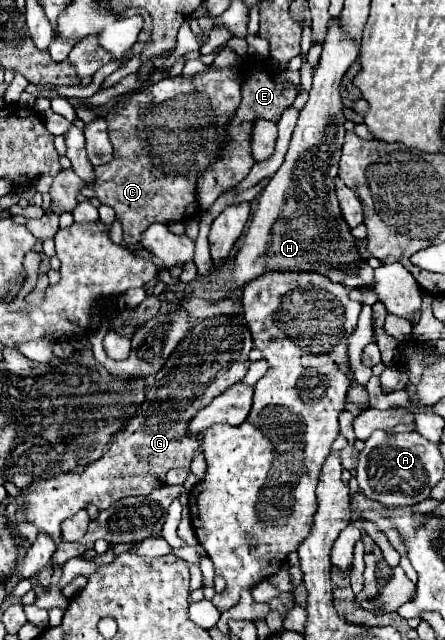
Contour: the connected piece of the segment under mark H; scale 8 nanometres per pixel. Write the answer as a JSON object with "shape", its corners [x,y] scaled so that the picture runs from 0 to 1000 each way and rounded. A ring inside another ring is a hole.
{"shape":[[[762,27],[739,39],[726,83],[703,117],[703,139],[690,164],[672,177],[672,189],[640,242],[636,258],[582,308],[582,327],[560,352],[555,373],[524,408],[524,445],[551,445],[596,423],[613,420],[694,420],[757,439],[784,452],[838,445],[838,420],[816,414],[798,395],[798,377],[766,342],[753,308],[748,280],[757,277],[762,245],[775,214],[775,180],[762,130],[784,102],[807,89],[793,61],[766,55]]]}

